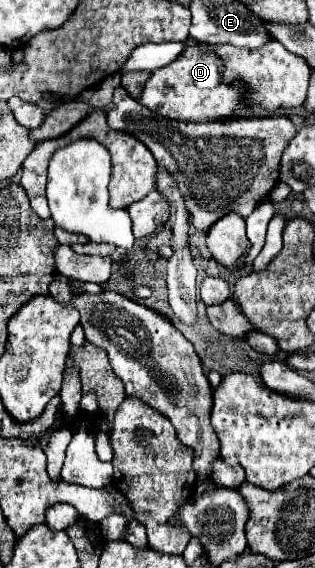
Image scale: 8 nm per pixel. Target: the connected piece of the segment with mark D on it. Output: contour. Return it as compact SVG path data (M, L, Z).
M189 46L175 62L151 72L151 78L147 80L137 102L157 116L179 122L225 120L231 112L243 110L245 104L239 98L241 88L237 84L225 84L221 72L223 62L211 50L207 50L205 46Z

